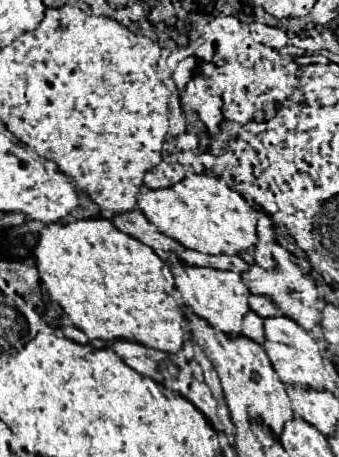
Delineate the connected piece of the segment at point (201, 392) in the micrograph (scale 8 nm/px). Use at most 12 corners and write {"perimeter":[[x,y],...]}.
{"perimeter":[[191,360],[187,398],[211,416],[215,400],[203,382],[203,368]]}

